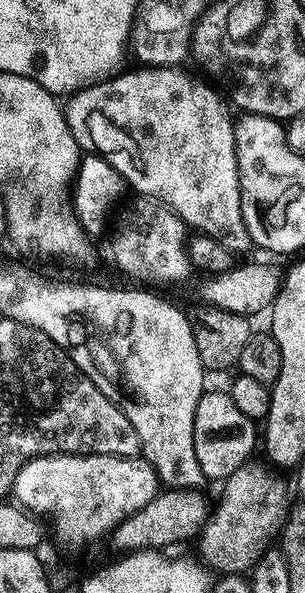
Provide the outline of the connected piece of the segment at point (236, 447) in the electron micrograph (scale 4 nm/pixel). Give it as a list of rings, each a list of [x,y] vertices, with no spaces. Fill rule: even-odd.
[[[203,392],[202,397],[196,403],[196,415],[194,416],[194,450],[196,459],[200,463],[200,471],[208,479],[225,479],[236,471],[236,467],[245,465],[251,460],[254,449],[254,429],[256,423],[243,415],[232,403],[229,392],[210,393]]]

